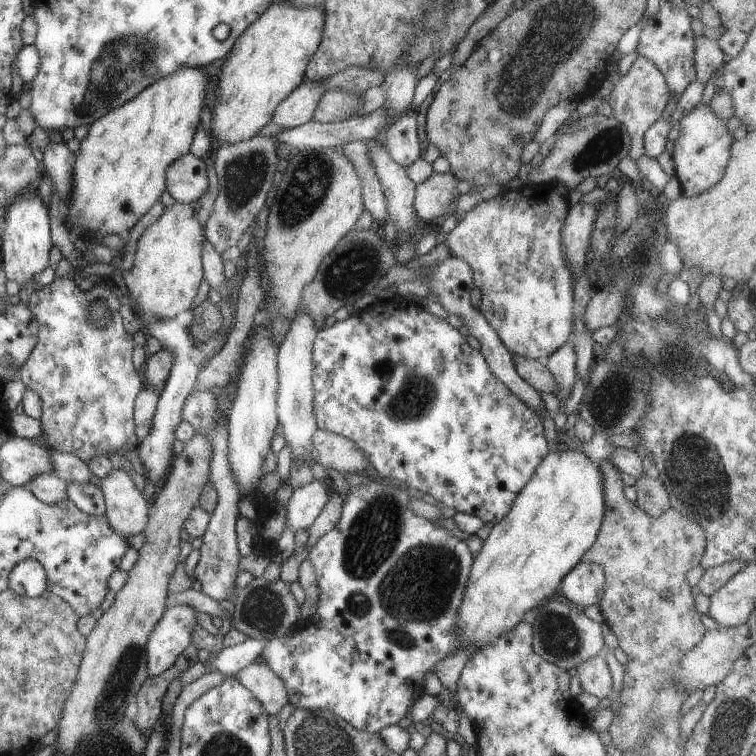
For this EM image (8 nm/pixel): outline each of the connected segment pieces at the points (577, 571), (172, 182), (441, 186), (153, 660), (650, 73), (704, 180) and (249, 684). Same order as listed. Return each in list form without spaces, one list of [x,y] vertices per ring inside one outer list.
[[[580,561],[559,582],[559,590],[570,603],[579,608],[585,608],[590,605],[599,605],[604,585],[601,566]]]
[[[188,153],[165,168],[165,188],[173,201],[194,204],[207,190],[207,162]]]
[[[432,173],[423,182],[417,182],[413,190],[413,210],[422,224],[439,222],[447,207],[455,201],[457,180],[450,174]]]
[[[176,605],[166,609],[145,642],[145,670],[153,677],[168,670],[189,644],[195,622],[195,609]]]
[[[641,55],[634,59],[625,73],[617,76],[617,78],[612,78],[611,82],[613,82],[613,90],[611,90],[606,102],[613,109],[612,117],[629,134],[630,150],[628,151],[628,158],[635,161],[644,153],[644,130],[661,117],[661,112],[665,108],[670,92],[659,69],[650,60]]]
[[[703,103],[695,105],[675,124],[678,127],[678,136],[673,141],[671,156],[674,176],[677,177],[682,190],[681,196],[696,197],[721,180],[730,157],[730,146],[734,141],[725,124],[727,120],[718,117]]]
[[[252,661],[247,666],[243,666],[234,675],[234,679],[259,700],[266,714],[271,714],[271,716],[279,714],[288,702],[282,679],[264,663],[259,664]]]

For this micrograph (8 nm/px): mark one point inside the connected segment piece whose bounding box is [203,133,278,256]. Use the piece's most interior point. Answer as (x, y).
(245, 169)

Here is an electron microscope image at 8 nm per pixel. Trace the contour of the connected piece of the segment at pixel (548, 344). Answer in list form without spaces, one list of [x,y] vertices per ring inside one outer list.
[[[550,182],[537,184],[533,186],[511,186],[506,191],[502,191],[495,198],[491,198],[486,202],[480,202],[475,204],[469,212],[465,214],[463,219],[459,220],[455,224],[454,228],[447,234],[444,244],[448,247],[449,256],[455,258],[461,258],[467,262],[467,266],[471,268],[472,280],[475,287],[481,291],[481,302],[479,302],[479,312],[487,320],[489,327],[497,334],[497,337],[509,353],[519,354],[519,356],[525,356],[525,358],[533,358],[545,361],[548,357],[556,352],[563,344],[570,342],[572,335],[572,323],[576,313],[576,305],[573,301],[573,288],[576,281],[576,277],[573,276],[573,272],[569,270],[567,266],[567,260],[561,252],[561,224],[565,220],[569,207],[574,200],[574,195],[557,195],[555,188],[551,187]]]

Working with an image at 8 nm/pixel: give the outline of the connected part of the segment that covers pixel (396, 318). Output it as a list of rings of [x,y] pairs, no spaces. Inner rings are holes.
[[[397,294],[389,299],[377,299],[367,308],[352,312],[349,318],[336,321],[329,328],[319,329],[313,340],[311,366],[312,408],[318,430],[333,432],[353,442],[368,461],[373,476],[399,480],[404,488],[419,490],[426,499],[438,506],[476,516],[483,524],[492,525],[501,521],[511,509],[515,496],[534,475],[541,458],[548,454],[547,442],[543,438],[542,418],[489,371],[480,350],[473,350],[466,338],[450,326],[447,320],[428,314],[425,310],[417,310],[415,304],[406,304],[406,300]]]

